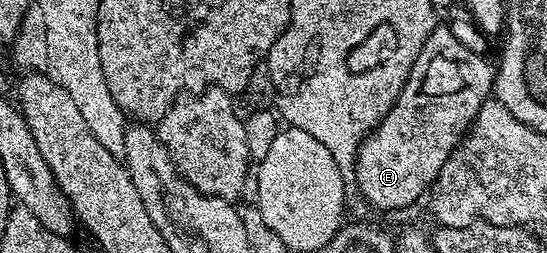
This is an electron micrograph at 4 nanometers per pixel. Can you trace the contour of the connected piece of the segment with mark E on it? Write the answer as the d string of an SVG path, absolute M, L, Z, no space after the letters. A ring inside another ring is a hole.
M436 25L425 40L420 55L415 58L407 83L403 85L393 108L389 108L386 116L361 144L353 181L359 185L365 201L372 202L379 210L403 210L430 191L441 168L445 168L445 160L449 160L459 145L459 139L471 129L471 122L477 116L481 104L492 97L495 70L487 60L484 55L465 48L465 44L461 44L447 26Z

